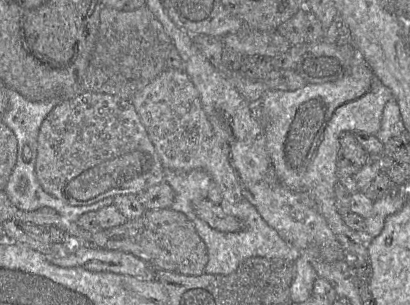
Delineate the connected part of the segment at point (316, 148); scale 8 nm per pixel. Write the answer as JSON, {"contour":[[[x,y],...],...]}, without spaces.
{"contour":[[[358,57],[349,73],[340,80],[307,83],[294,91],[268,90],[255,105],[259,108],[259,116],[264,119],[266,146],[277,177],[290,190],[311,197],[349,257],[368,260],[367,245],[371,238],[366,232],[350,229],[343,219],[344,214],[336,206],[339,139],[347,131],[376,135],[381,127],[384,106],[392,98],[392,91]]]}

